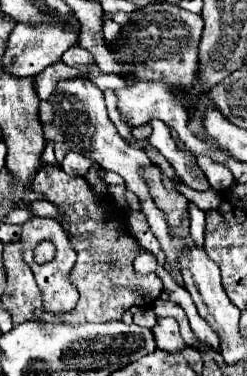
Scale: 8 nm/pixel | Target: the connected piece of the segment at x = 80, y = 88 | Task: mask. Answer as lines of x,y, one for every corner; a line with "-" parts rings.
74,78
74,80
62,80
58,82
56,90
52,92
52,96
48,98
48,102
52,104
54,108
54,126
62,132
64,140
68,142
70,150
74,152
80,152
84,156
88,156
90,160
98,162
98,166
102,170
112,170
112,172
118,172
124,180
126,180
126,188
132,190
138,198
140,198
140,204
142,204
142,212
148,216
148,222
150,222
150,228
154,232
154,236
158,238
158,242
162,244
162,250
166,254
166,262
174,266
176,272
178,270
178,264
176,264
176,258
180,256
180,246
182,242
172,238
168,234
168,226
166,226
166,218
160,210
156,210
154,202
150,200
148,196
148,186
144,184
142,176
140,176
140,170
150,166
150,158
140,150
140,148
134,148
130,146
128,142
124,142
116,130
116,126
110,122
108,118
108,112
106,112
106,104
104,104
104,94
102,90
98,90
90,80
84,80
84,78

